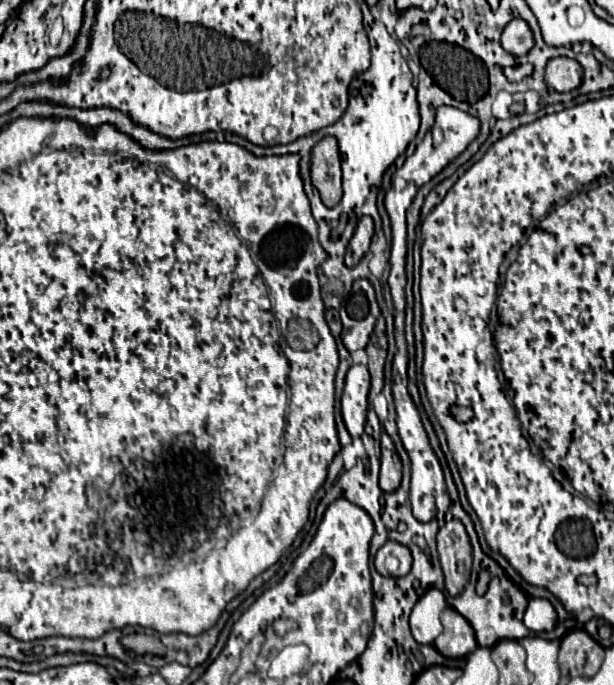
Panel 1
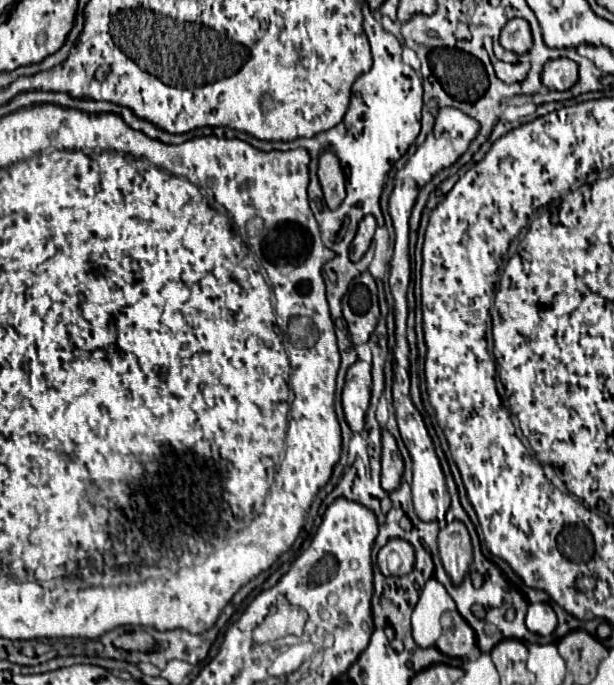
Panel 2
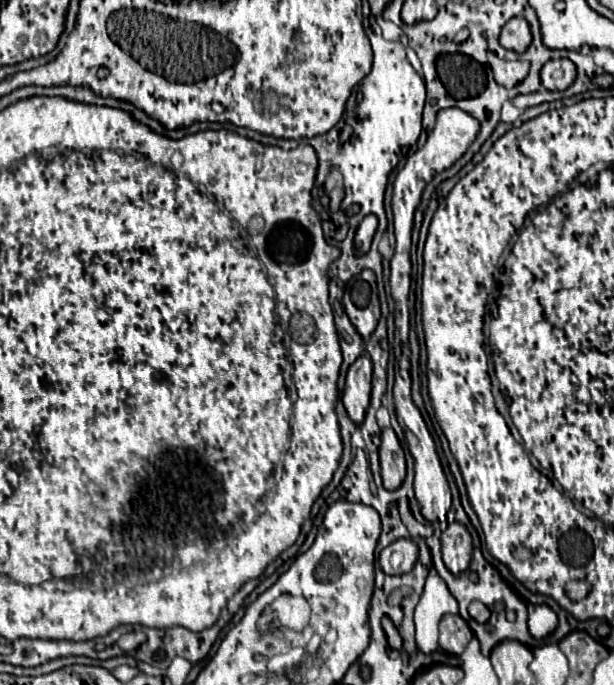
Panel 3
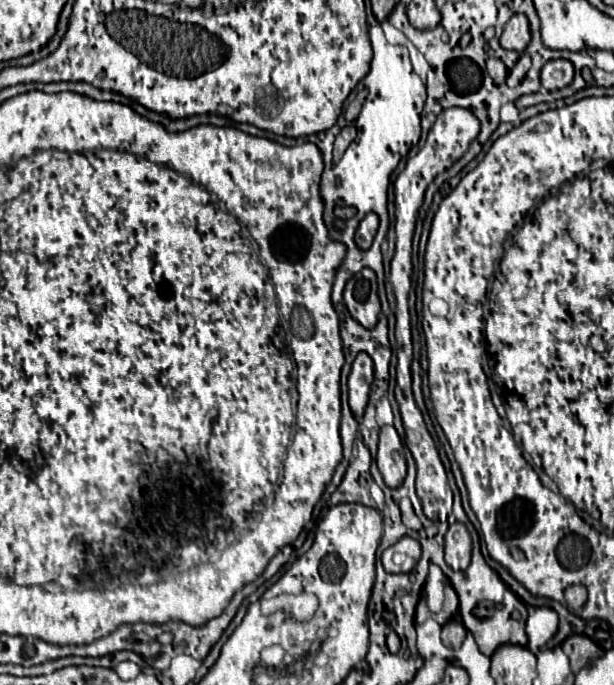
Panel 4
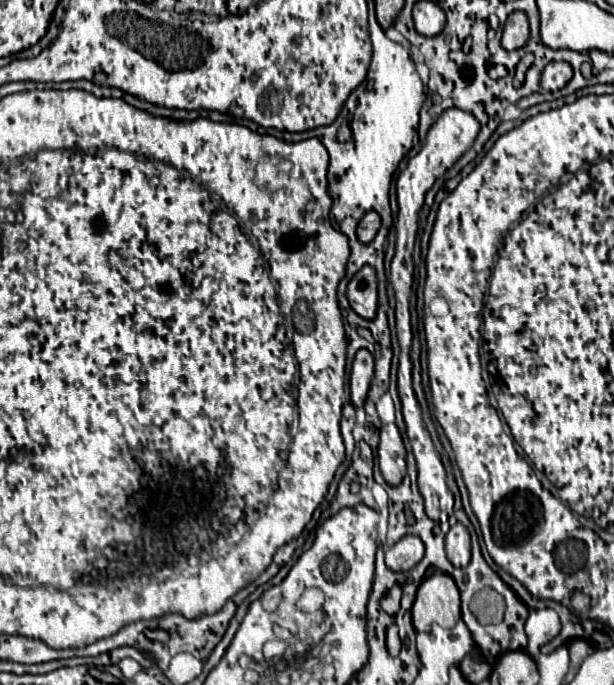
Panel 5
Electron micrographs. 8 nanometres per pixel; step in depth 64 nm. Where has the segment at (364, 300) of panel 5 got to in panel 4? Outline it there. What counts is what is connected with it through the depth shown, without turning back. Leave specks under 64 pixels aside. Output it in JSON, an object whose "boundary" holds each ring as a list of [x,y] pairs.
{"boundary":[[[362,268],[352,276],[344,288],[344,302],[348,312],[366,328],[374,328],[378,322],[380,300],[376,294],[376,274],[370,268]]]}

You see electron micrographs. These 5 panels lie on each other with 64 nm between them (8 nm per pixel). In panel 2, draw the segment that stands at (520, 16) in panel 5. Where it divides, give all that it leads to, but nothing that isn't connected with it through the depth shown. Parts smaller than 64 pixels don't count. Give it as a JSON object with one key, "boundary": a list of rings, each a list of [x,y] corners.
{"boundary":[[[512,18],[506,22],[500,34],[500,44],[506,50],[512,50],[516,54],[524,54],[532,48],[532,34],[530,34],[530,24],[524,18]]]}

